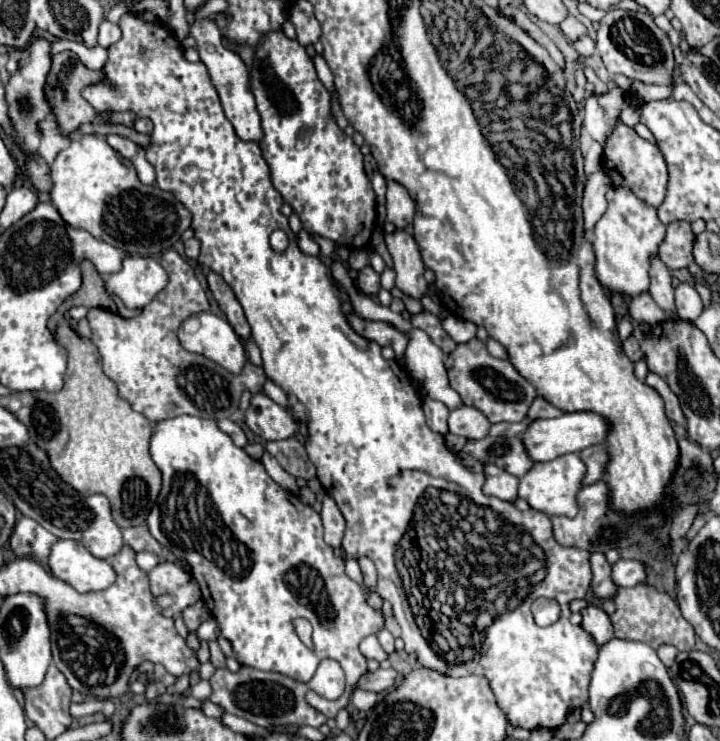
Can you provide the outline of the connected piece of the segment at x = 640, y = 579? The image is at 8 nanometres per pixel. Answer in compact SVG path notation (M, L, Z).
M619 560L617 564L613 564L613 572L611 578L617 586L623 588L633 588L637 584L643 584L647 578L647 568L643 562L639 560Z

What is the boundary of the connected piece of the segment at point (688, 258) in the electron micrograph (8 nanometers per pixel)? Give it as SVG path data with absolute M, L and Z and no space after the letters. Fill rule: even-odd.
M675 221L667 226L667 233L663 244L659 246L659 258L661 262L671 268L687 268L693 262L693 242L695 242L694 233L681 233L683 225L689 226L686 221Z

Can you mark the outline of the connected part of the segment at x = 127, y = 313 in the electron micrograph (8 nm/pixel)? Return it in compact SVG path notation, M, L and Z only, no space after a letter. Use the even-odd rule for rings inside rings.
M89 260L81 262L83 286L69 298L71 306L85 306L85 308L105 308L111 312L118 312L123 318L135 318L141 310L129 310L117 296L109 296L103 288L103 278L95 272L95 266ZM117 304L117 306L115 306Z

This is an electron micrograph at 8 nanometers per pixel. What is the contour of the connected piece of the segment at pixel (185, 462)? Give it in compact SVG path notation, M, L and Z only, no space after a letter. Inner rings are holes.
M177 416L159 422L151 440L151 458L163 474L163 488L147 518L149 532L163 548L173 552L173 556L189 562L191 574L201 588L203 602L217 620L221 636L231 642L233 658L243 666L279 672L299 682L309 682L323 658L337 660L347 676L343 696L331 702L315 692L307 692L307 704L327 718L335 718L337 712L347 706L359 676L367 672L359 644L365 636L383 630L385 616L381 608L371 608L367 604L365 590L345 574L343 560L335 560L333 548L323 542L321 516L311 506L303 504L298 495L273 482L263 464L235 446L233 440L219 430L215 420ZM231 532L235 532L243 544L231 544L231 540L237 540ZM293 618L307 618L311 622L313 650L295 634Z

